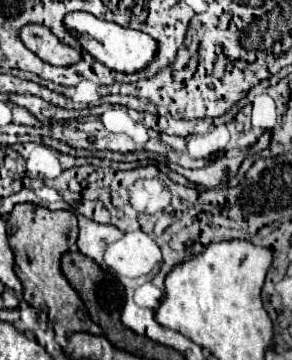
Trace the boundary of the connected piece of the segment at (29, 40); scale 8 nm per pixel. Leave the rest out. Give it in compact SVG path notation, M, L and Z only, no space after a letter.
M27 24L27 26L23 26L19 38L31 52L35 52L43 62L47 62L51 66L71 66L81 60L79 50L61 44L53 36L53 32L45 26Z

